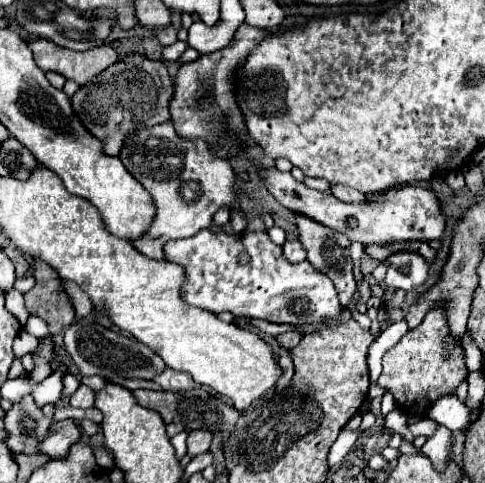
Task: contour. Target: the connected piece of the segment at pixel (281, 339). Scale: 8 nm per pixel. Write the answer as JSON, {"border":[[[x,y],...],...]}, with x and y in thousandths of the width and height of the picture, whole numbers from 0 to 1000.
{"border":[[[594,685],[594,689],[581,689],[581,694],[573,694],[569,698],[569,706],[573,706],[573,714],[577,718],[586,718],[586,723],[602,723],[606,714],[614,714],[614,706],[619,706],[619,689],[610,689],[610,685]]]}

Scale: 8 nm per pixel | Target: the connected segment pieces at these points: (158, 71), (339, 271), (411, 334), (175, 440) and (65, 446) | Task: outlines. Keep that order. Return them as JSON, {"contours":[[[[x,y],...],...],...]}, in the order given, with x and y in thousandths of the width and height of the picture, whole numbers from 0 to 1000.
{"contours":[[[[264,110],[256,122],[227,135],[219,147],[194,159],[186,176],[169,176],[144,205],[157,242],[198,288],[210,292],[219,321],[243,321],[252,292],[297,263],[351,251],[351,209],[359,197],[359,172],[334,126],[313,126],[293,110]]],[[[610,445],[610,462],[614,462],[614,482],[619,482],[619,499],[635,520],[635,540],[647,549],[652,561],[676,569],[697,602],[697,619],[705,627],[705,636],[718,636],[730,602],[734,602],[734,586],[730,586],[730,569],[726,569],[726,532],[722,532],[722,499],[713,491],[705,491],[705,499],[697,499],[697,478],[676,474],[668,466],[652,466],[652,458],[639,458],[639,449],[623,449]]],[[[911,636],[887,644],[858,681],[845,681],[808,723],[800,723],[788,739],[788,760],[788,776],[775,793],[812,818],[837,859],[870,859],[899,826],[940,818],[948,789],[965,776],[953,714],[928,702]]],[[[375,892],[375,896],[367,896],[367,901],[359,901],[359,905],[351,909],[351,917],[355,917],[359,930],[363,930],[363,946],[367,946],[367,950],[375,950],[375,946],[384,942],[384,905],[388,905],[388,896]]],[[[132,867],[132,872],[107,876],[99,888],[99,901],[103,905],[82,913],[78,930],[87,930],[87,938],[95,938],[107,950],[128,950],[136,946],[144,921],[165,909],[165,888],[148,867]]]]}

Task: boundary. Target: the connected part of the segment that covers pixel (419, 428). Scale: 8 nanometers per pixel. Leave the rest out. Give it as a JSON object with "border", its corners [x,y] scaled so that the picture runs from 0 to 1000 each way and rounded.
{"border":[[[874,863],[870,872],[862,872],[862,876],[854,876],[854,880],[845,880],[841,888],[849,892],[849,901],[854,905],[862,905],[862,901],[874,901],[874,905],[887,905],[891,896],[895,896],[895,888],[899,888],[899,872],[891,872],[891,867],[882,867],[882,863]]]}

